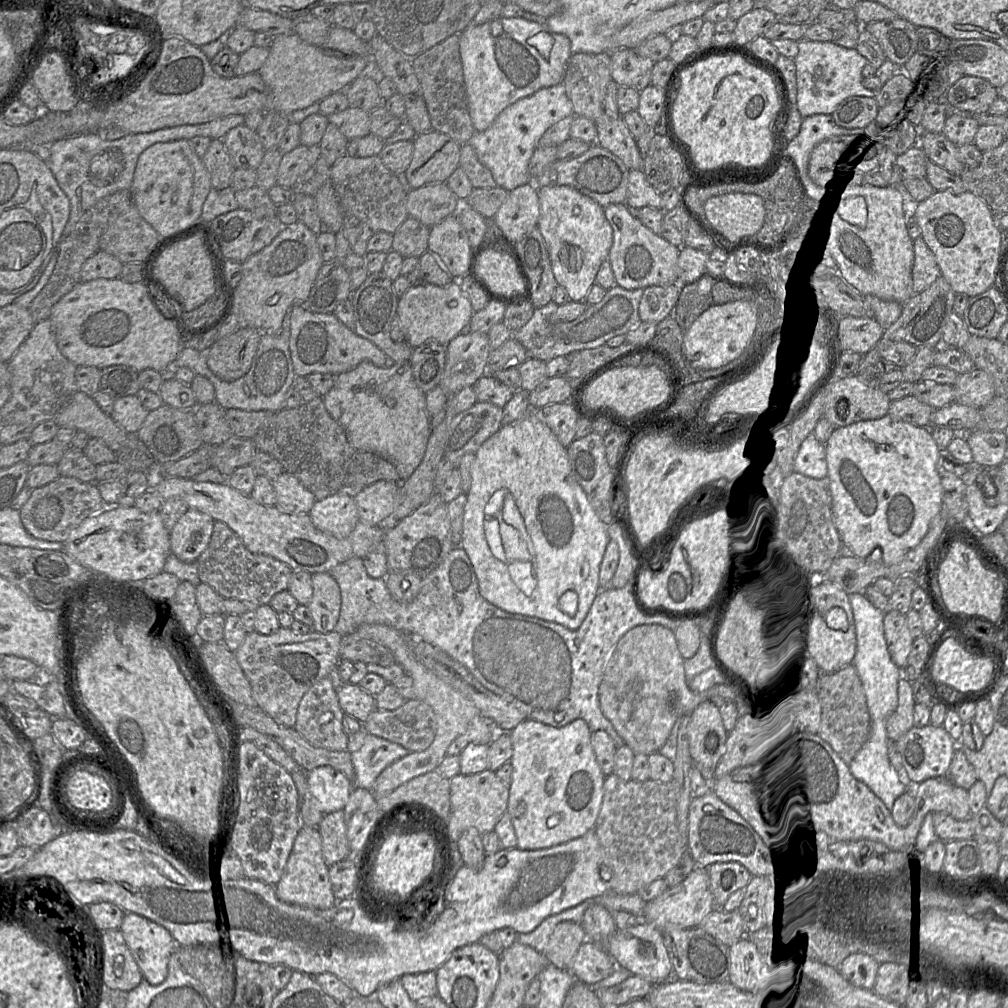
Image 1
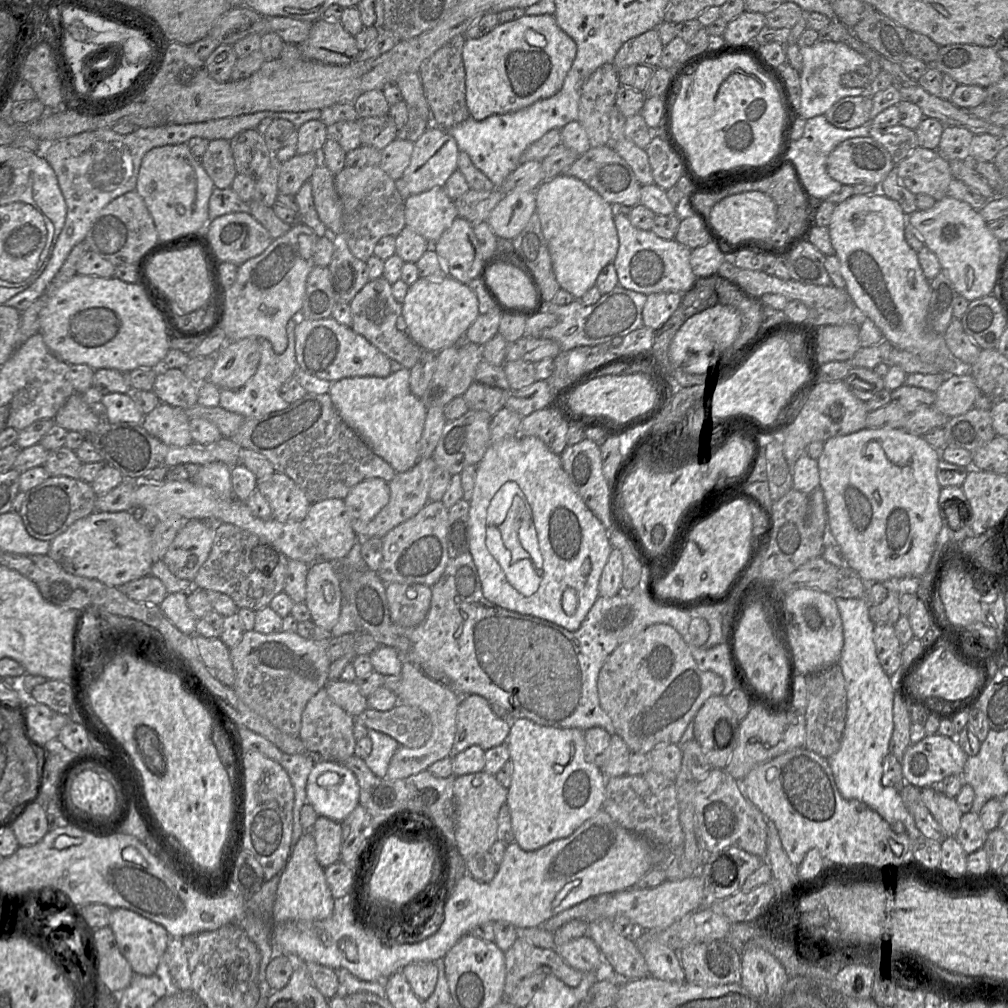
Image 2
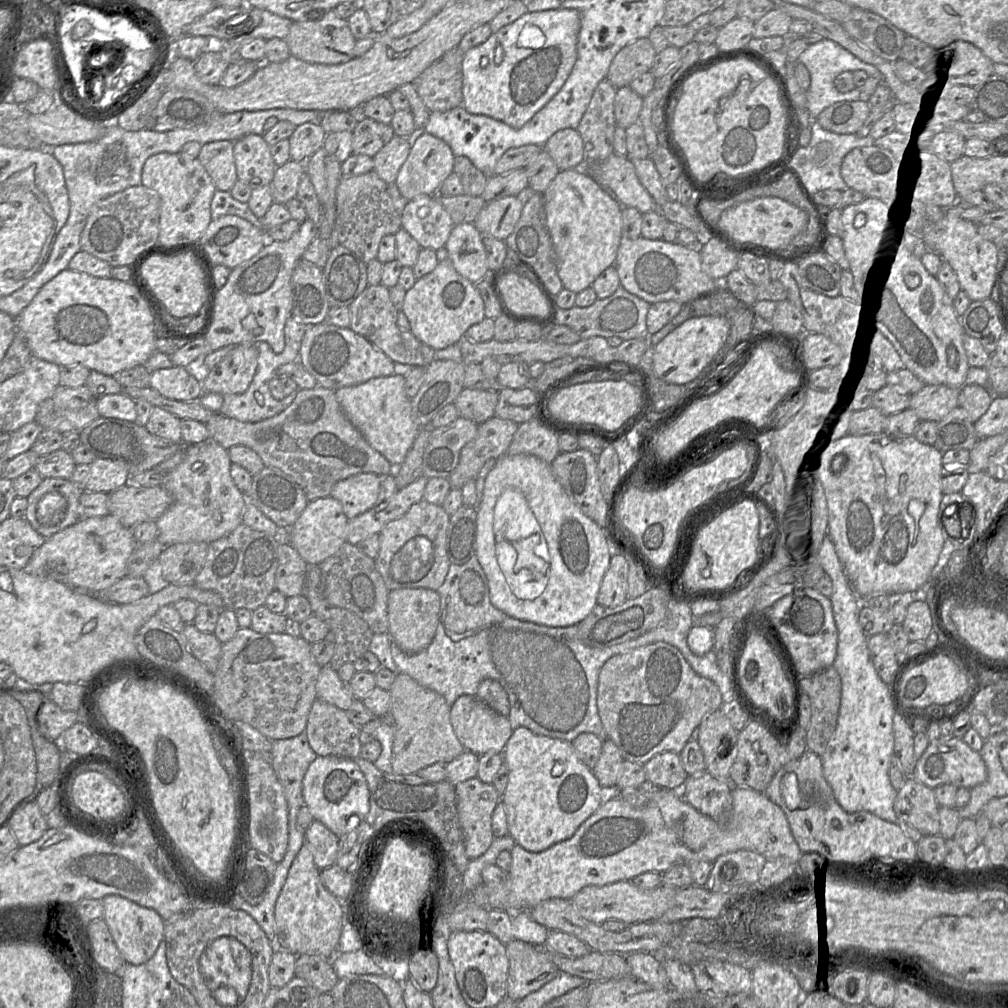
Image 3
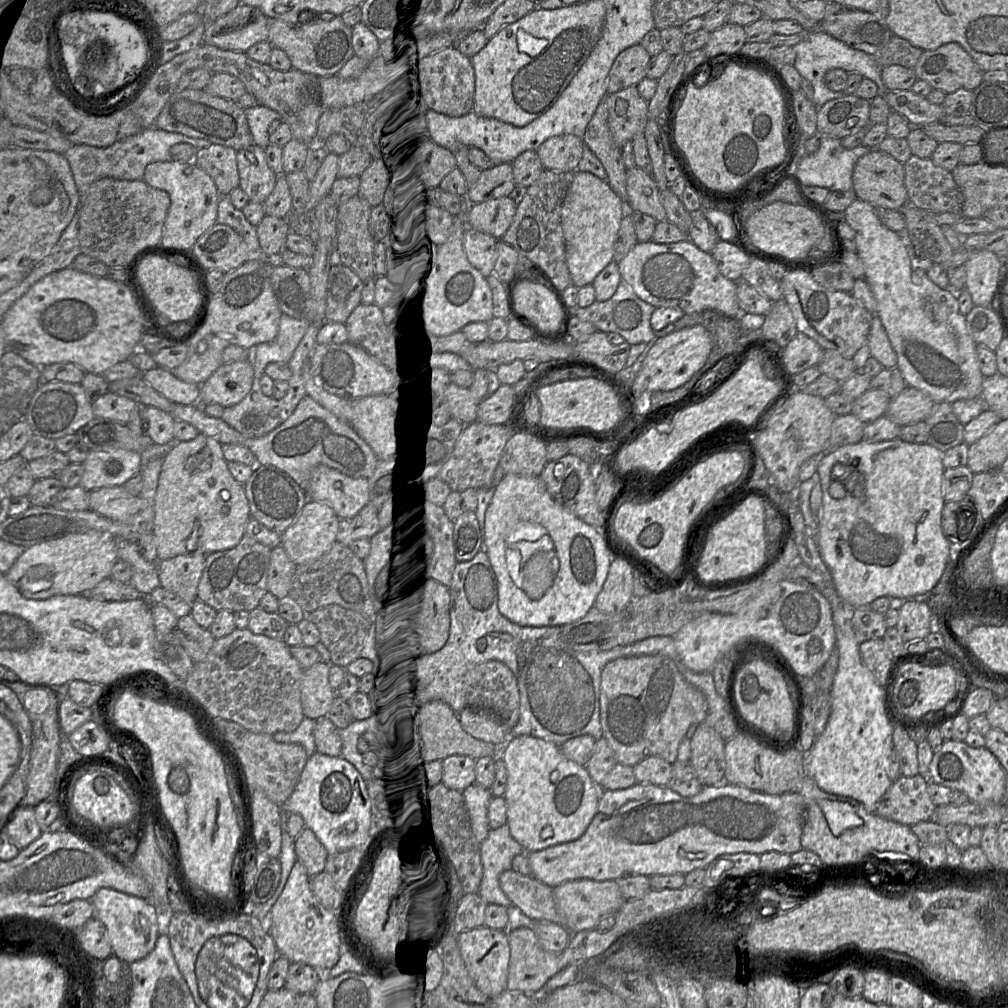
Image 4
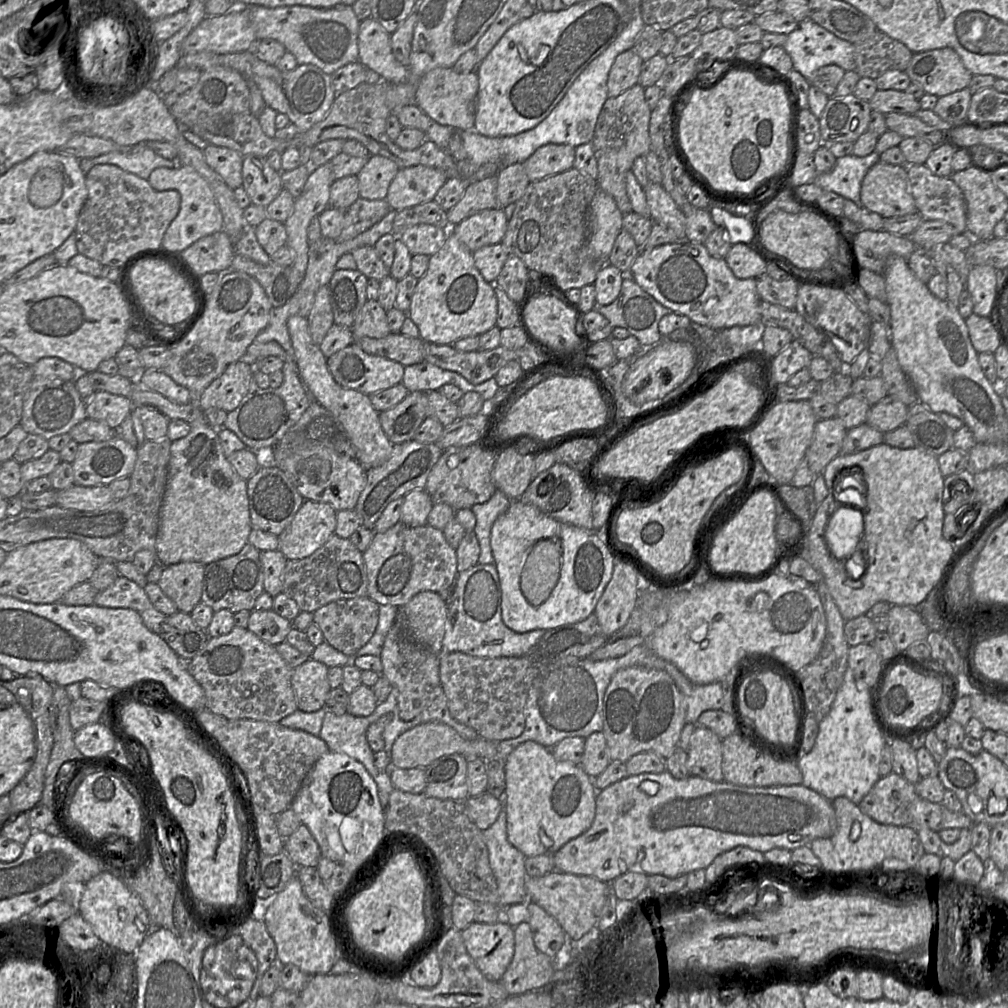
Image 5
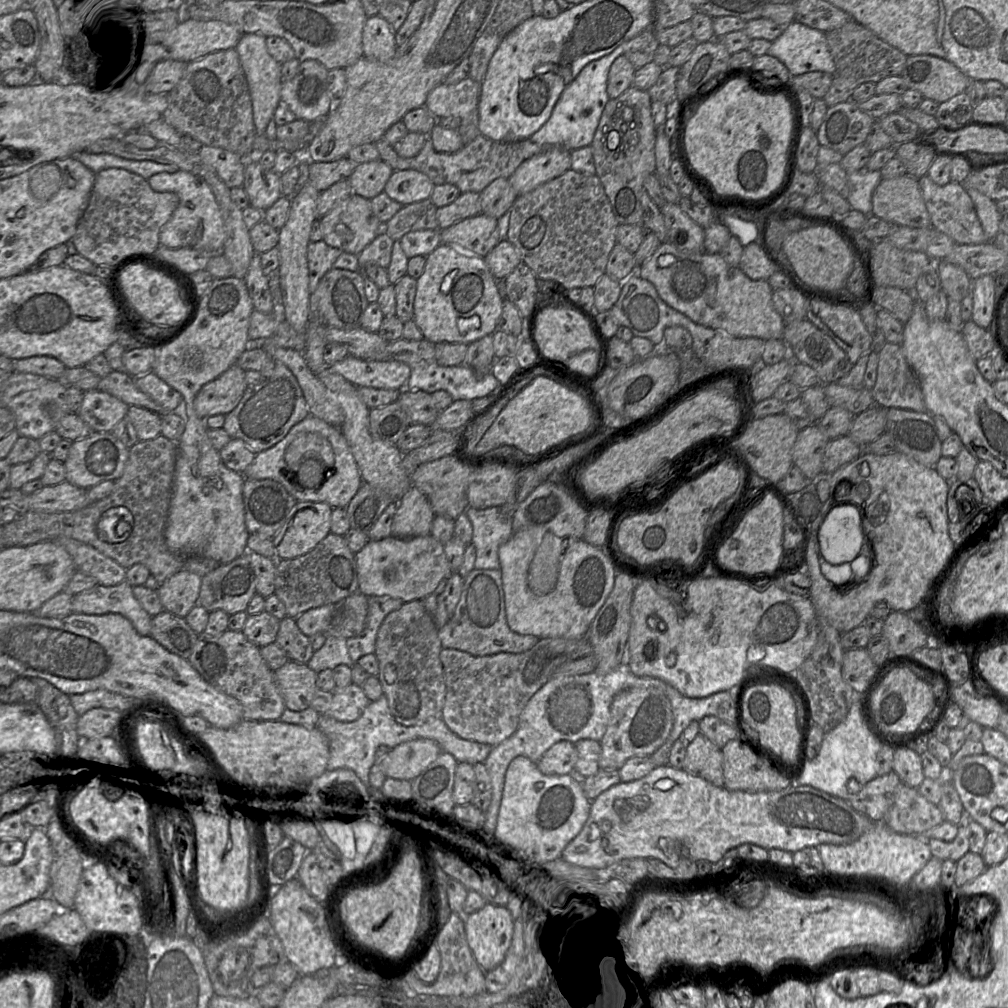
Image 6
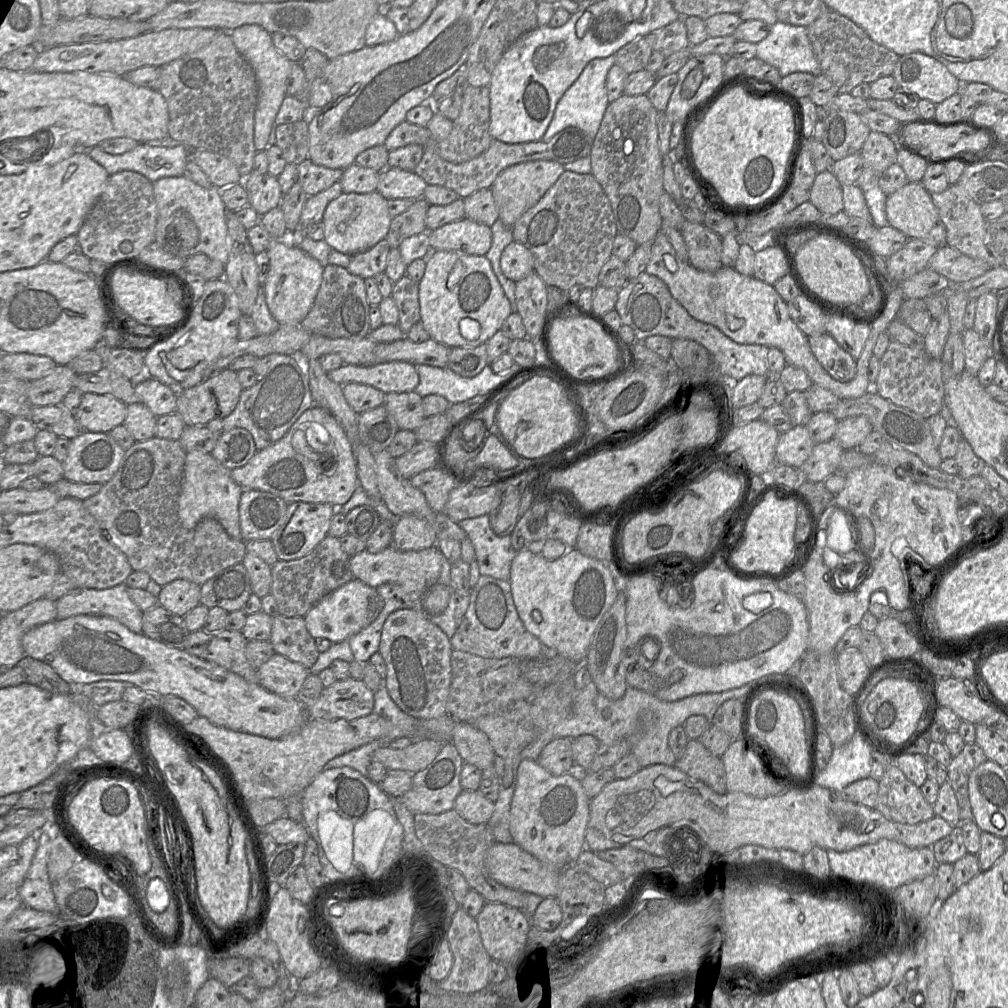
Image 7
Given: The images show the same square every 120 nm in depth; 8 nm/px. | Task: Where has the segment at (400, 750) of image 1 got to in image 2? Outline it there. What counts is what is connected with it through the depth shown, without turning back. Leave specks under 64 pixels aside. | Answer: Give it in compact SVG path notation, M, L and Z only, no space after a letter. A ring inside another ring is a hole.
M368 729L367 736L372 741L372 751L364 759L365 763L376 776L384 778L391 758L401 745L392 737L373 729Z

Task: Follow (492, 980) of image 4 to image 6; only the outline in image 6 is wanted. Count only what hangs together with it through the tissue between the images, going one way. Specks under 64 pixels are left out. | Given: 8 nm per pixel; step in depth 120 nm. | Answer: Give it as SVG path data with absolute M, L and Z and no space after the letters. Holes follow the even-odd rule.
M485 904L480 912L465 923L465 936L475 960L485 972L488 972L505 960L514 944L515 924L508 915L508 909Z

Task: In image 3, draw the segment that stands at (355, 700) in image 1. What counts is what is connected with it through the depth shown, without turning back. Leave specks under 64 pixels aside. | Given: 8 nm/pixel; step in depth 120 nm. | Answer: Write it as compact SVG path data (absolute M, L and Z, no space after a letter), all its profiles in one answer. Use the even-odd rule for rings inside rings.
M329 665L321 667L316 683L316 697L346 711L355 701L349 682L340 679L337 671Z

